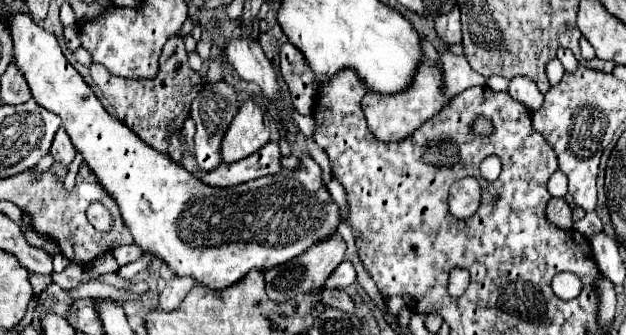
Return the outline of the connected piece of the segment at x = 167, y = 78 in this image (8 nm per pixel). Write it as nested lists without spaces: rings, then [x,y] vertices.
[[[178,35],[170,37],[160,55],[160,69],[154,79],[122,79],[106,71],[100,63],[90,65],[90,75],[100,87],[108,103],[114,107],[118,119],[128,125],[144,143],[166,153],[166,137],[182,129],[184,119],[190,115],[190,105],[202,89],[202,77],[188,65],[188,55]]]

